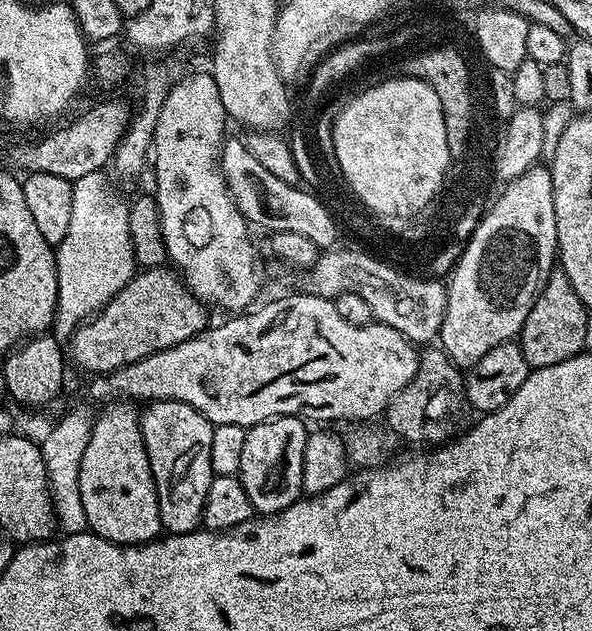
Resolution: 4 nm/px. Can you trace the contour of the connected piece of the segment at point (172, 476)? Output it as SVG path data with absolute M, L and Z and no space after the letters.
M155 400L144 406L147 407L142 407L139 427L145 440L145 452L149 456L149 468L153 472L163 530L167 534L188 534L190 530L200 529L205 498L209 496L209 484L215 477L213 464L209 464L209 451L213 445L215 427L205 416L201 416L201 412L197 412L197 408L184 402Z

